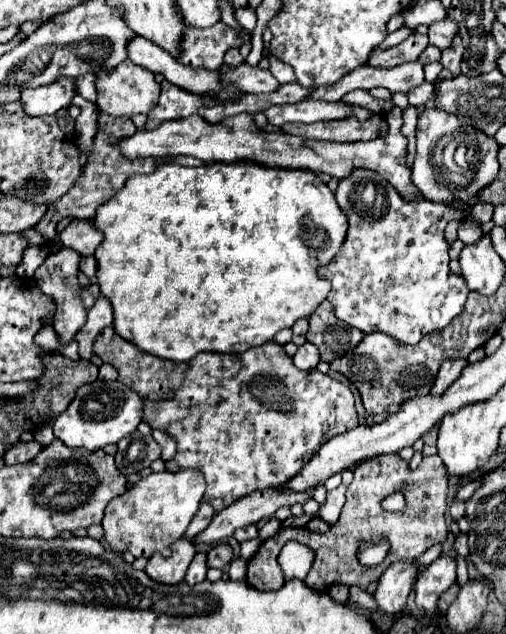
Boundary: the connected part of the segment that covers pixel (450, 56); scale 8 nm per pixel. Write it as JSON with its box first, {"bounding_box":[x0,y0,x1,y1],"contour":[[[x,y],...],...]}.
{"bounding_box":[441,35,463,75],"contour":[[[455,35],[453,39],[453,45],[449,49],[443,51],[443,57],[441,57],[441,65],[445,69],[449,69],[453,75],[459,75],[461,69],[459,69],[459,63],[463,59],[463,47],[461,47],[461,37]]]}

